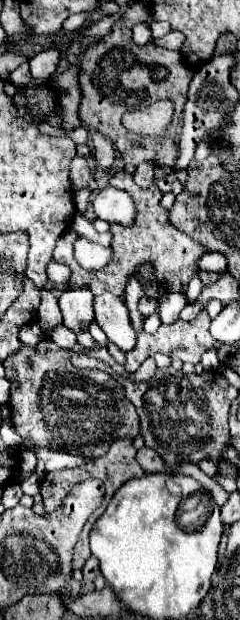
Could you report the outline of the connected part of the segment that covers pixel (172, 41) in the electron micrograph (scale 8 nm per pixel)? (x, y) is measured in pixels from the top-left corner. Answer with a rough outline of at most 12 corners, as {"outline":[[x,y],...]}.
{"outline":[[171,31],[155,39],[159,47],[181,51],[185,35]]}

